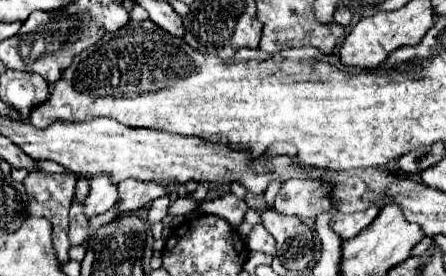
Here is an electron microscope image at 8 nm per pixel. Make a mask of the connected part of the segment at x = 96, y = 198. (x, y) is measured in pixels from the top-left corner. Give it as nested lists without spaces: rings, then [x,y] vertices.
[[[99,173],[93,175],[91,179],[91,193],[85,201],[85,213],[91,219],[97,213],[105,213],[109,211],[115,201],[117,201],[119,193],[117,193],[117,185],[111,181],[109,173]]]

